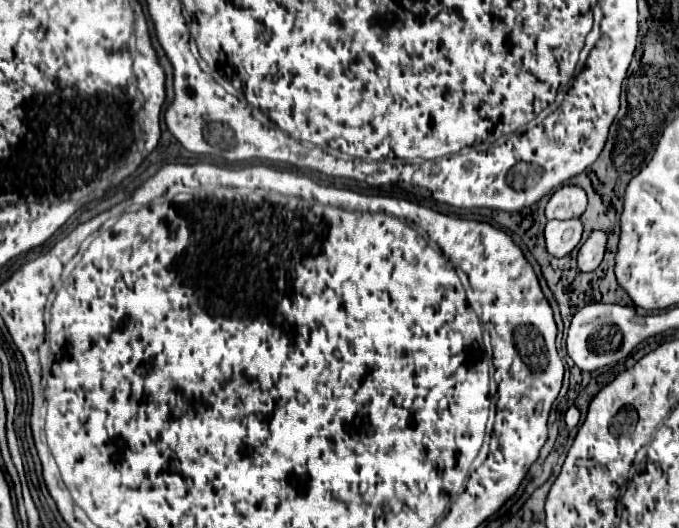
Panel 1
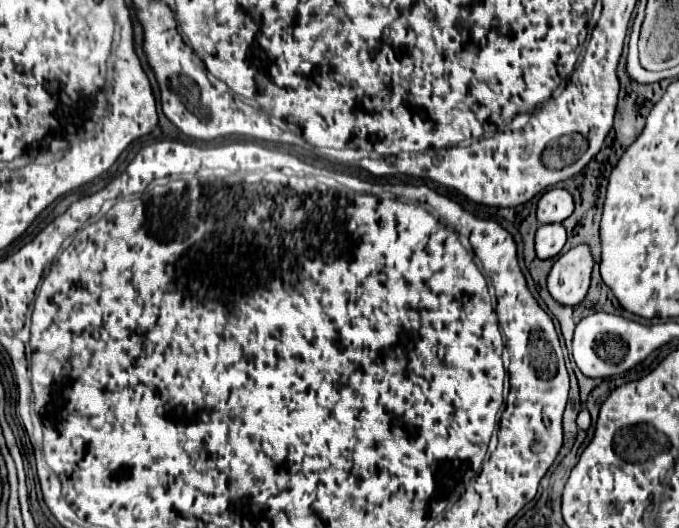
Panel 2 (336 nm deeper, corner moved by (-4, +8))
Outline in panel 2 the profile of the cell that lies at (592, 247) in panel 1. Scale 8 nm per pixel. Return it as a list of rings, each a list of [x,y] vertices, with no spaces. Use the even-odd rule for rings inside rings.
[[[577,245],[563,253],[549,271],[547,277],[547,291],[549,295],[565,305],[573,307],[579,305],[589,289],[593,257],[587,245]]]

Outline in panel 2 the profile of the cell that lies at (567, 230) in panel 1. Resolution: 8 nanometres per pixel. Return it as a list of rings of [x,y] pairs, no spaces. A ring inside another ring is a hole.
[[[561,223],[541,225],[535,233],[535,253],[539,259],[553,259],[567,241],[567,231]]]

